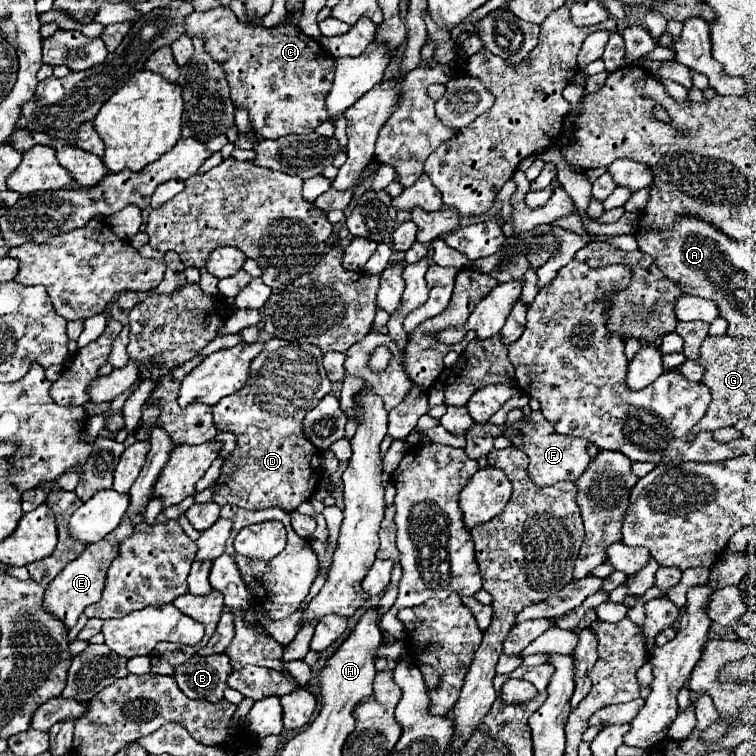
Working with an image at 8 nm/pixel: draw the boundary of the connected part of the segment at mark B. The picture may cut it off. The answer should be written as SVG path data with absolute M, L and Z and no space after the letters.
M194 655L188 663L176 667L174 679L186 697L218 703L224 697L226 679L230 673L232 665L228 655Z

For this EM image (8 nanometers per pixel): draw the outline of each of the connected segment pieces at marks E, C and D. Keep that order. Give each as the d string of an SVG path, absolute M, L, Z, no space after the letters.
M100 541L94 545L88 545L80 557L76 557L72 563L68 563L58 577L48 585L46 589L46 597L44 597L44 609L52 615L56 615L66 627L74 627L78 617L82 615L82 611L92 605L98 603L102 589L104 589L104 581L106 581L106 571L110 567L110 563L116 559L118 545L110 543L110 541Z
M216 7L204 13L192 13L184 19L186 35L198 37L204 41L208 55L218 59L224 67L228 77L232 101L242 105L250 113L250 121L264 139L278 139L284 135L300 135L300 133L314 133L314 129L328 121L328 111L324 111L324 95L330 91L334 79L334 57L330 57L318 41L306 37L294 23L286 21L278 27L256 27L256 25L242 25L234 13L226 7Z
M282 339L266 341L262 353L252 361L248 383L212 407L216 429L236 437L236 449L224 459L220 477L212 487L212 501L220 507L280 507L290 513L308 501L322 481L324 471L320 465L320 449L306 439L302 421L330 389L332 383L322 367L322 351L316 345L302 349Z

